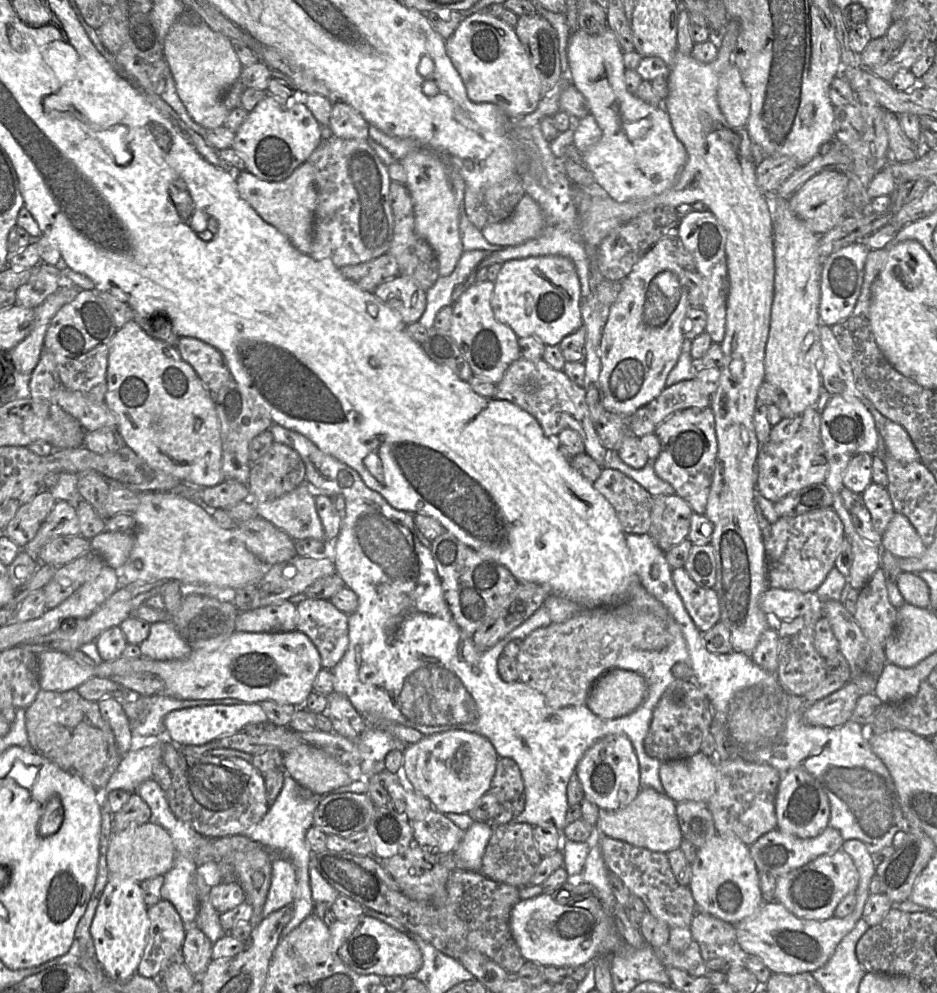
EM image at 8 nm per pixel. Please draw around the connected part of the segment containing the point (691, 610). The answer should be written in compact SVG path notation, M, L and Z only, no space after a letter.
M684 567L673 569L672 580L695 626L706 632L720 621L720 605L714 588L699 586Z

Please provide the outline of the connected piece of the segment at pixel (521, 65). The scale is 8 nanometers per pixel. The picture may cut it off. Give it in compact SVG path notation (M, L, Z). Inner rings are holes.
M483 12L465 18L446 40L446 52L475 103L492 103L509 118L534 112L543 97L539 77L511 26Z

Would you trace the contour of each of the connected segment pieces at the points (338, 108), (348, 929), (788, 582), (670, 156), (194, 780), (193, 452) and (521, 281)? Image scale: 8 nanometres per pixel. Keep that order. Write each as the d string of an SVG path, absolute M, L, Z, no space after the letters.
M336 101L332 105L329 121L331 135L343 139L369 138L369 123L350 104Z
M364 913L348 920L337 919L329 930L334 953L359 974L408 977L414 976L422 965L422 953L416 942L373 916Z
M832 507L779 517L771 524L769 538L763 541L770 588L814 593L835 567L844 539L843 524Z
M607 29L599 35L576 30L568 41L569 78L574 87L587 100L590 112L602 131L600 140L582 154L582 159L598 184L616 202L648 198L670 188L679 177L686 161L687 152L676 137L668 113L662 106L645 103L627 91L624 82L625 67L623 50L614 33Z
M180 755L180 766L173 772L172 783L165 794L171 811L178 819L190 825L202 836L212 838L246 833L262 820L269 808L264 776L252 763L239 757Z
M135 320L128 321L116 330L111 339L106 381L105 403L117 420L118 432L125 444L149 466L199 489L216 486L225 480L213 394L174 346L150 336Z
M538 256L506 261L494 282L491 296L494 317L510 327L518 338L533 336L544 345L556 346L582 326L581 288L573 262L562 256Z

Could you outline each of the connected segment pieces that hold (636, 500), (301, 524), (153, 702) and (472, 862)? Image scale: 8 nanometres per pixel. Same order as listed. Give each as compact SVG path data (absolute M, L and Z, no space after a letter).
M601 467L601 474L593 486L614 508L626 534L645 534L649 531L653 496L640 484L619 470Z
M302 483L276 499L253 502L259 517L288 534L295 541L313 538L326 541L315 507L315 497Z
M130 692L125 698L121 698L121 703L131 724L131 737L141 735L168 738L163 721L173 710L215 704L236 705L243 702L234 698L184 700L166 694L142 696Z
M474 821L465 830L465 834L457 849L457 870L480 871L483 856L493 832L493 825L487 821Z

